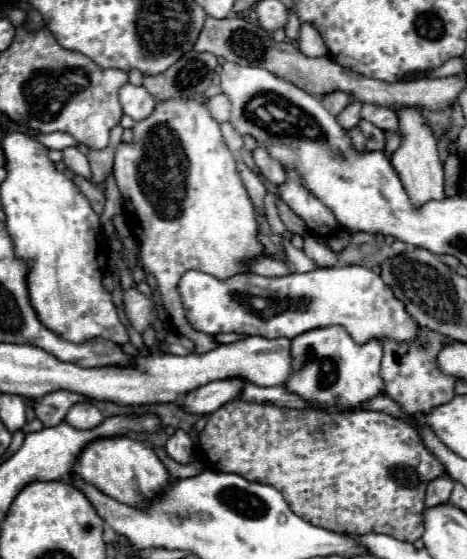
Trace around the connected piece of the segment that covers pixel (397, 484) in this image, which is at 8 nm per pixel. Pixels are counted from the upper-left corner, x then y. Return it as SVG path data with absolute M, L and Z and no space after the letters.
M236 398L208 416L208 424L200 434L200 452L204 462L214 470L274 486L282 492L290 510L314 526L346 534L380 532L404 542L422 538L424 526L416 524L416 518L418 522L422 520L426 486L446 474L442 462L424 446L416 426L360 408L326 414L312 408L290 410Z

